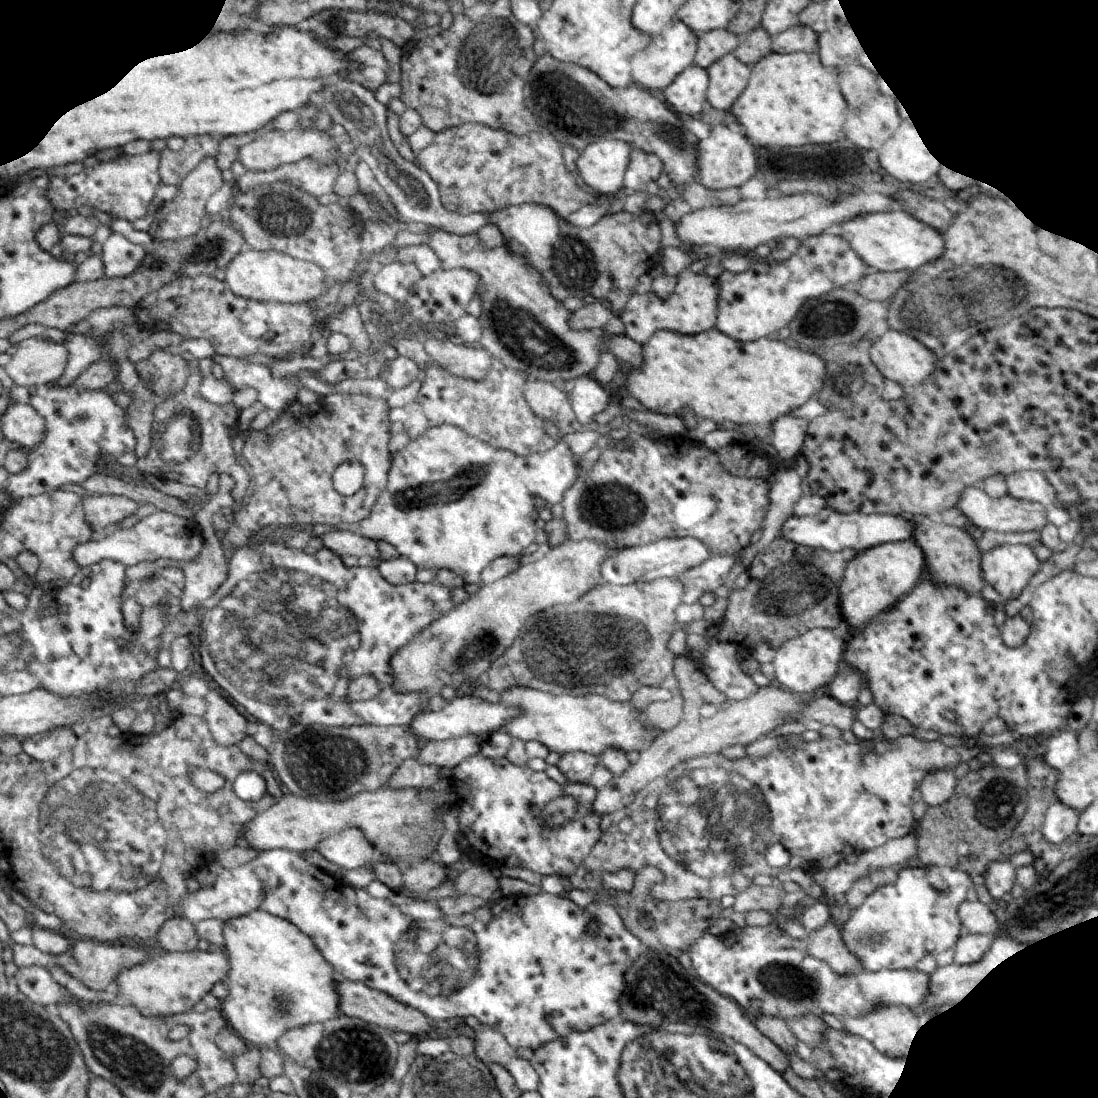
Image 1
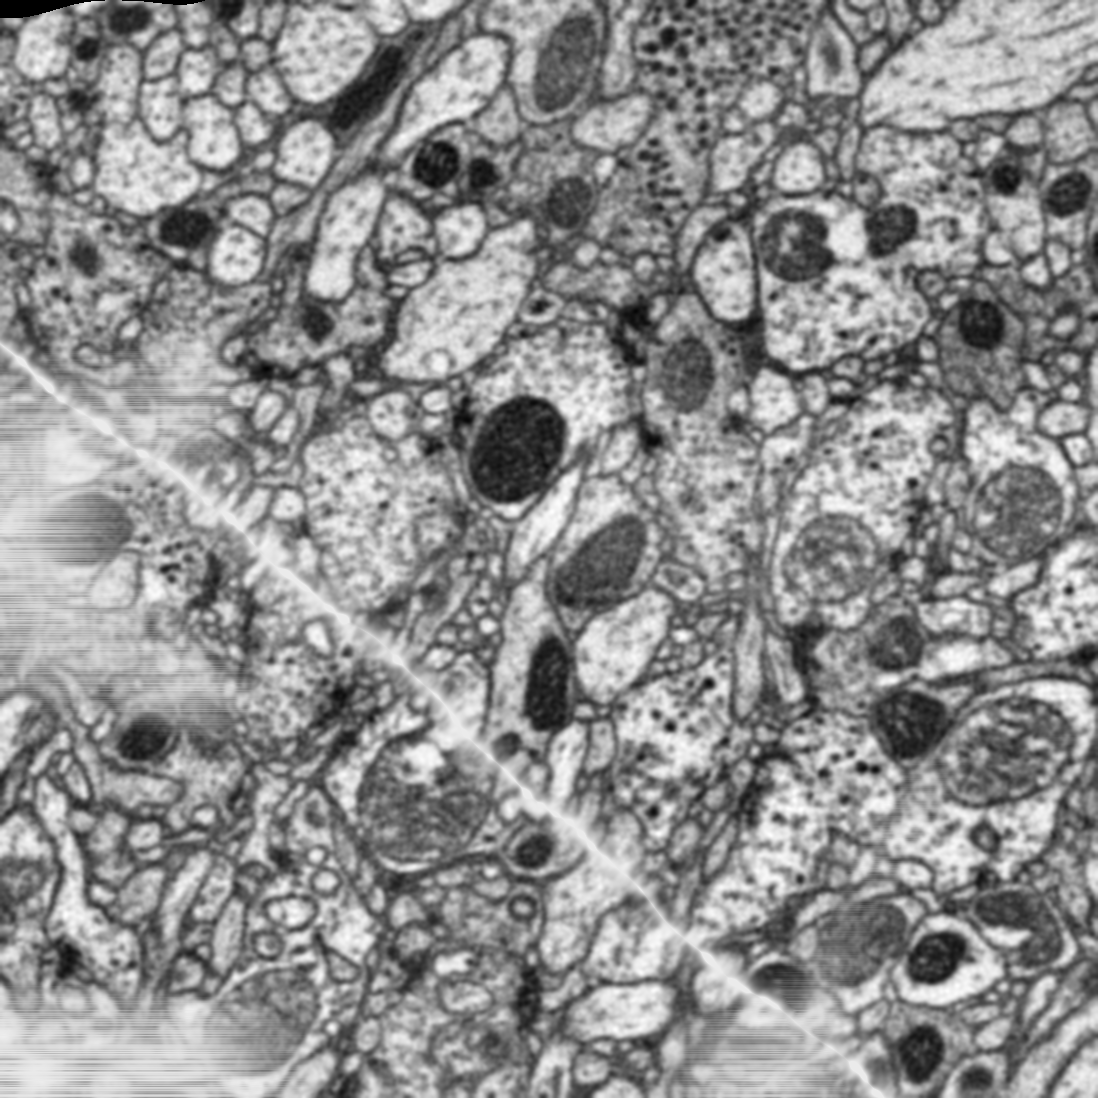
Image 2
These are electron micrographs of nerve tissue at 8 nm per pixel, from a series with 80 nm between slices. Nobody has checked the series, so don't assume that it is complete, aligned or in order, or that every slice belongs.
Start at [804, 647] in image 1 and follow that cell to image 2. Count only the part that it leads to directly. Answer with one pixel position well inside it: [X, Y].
[774, 403]

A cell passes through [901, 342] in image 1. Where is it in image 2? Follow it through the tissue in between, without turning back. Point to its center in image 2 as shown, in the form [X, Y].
[608, 127]

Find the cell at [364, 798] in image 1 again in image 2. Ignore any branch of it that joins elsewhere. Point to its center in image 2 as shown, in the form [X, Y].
[573, 903]

